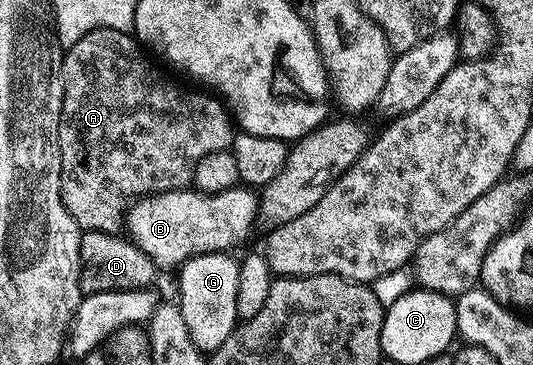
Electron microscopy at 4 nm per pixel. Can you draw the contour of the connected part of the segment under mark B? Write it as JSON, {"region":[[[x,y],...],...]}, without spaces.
{"region":[[[244,185],[213,195],[195,189],[167,191],[137,200],[127,213],[126,231],[132,242],[148,254],[157,268],[176,269],[196,255],[208,255],[211,251],[231,252],[231,247],[251,237],[256,217],[260,214],[257,192]]]}

